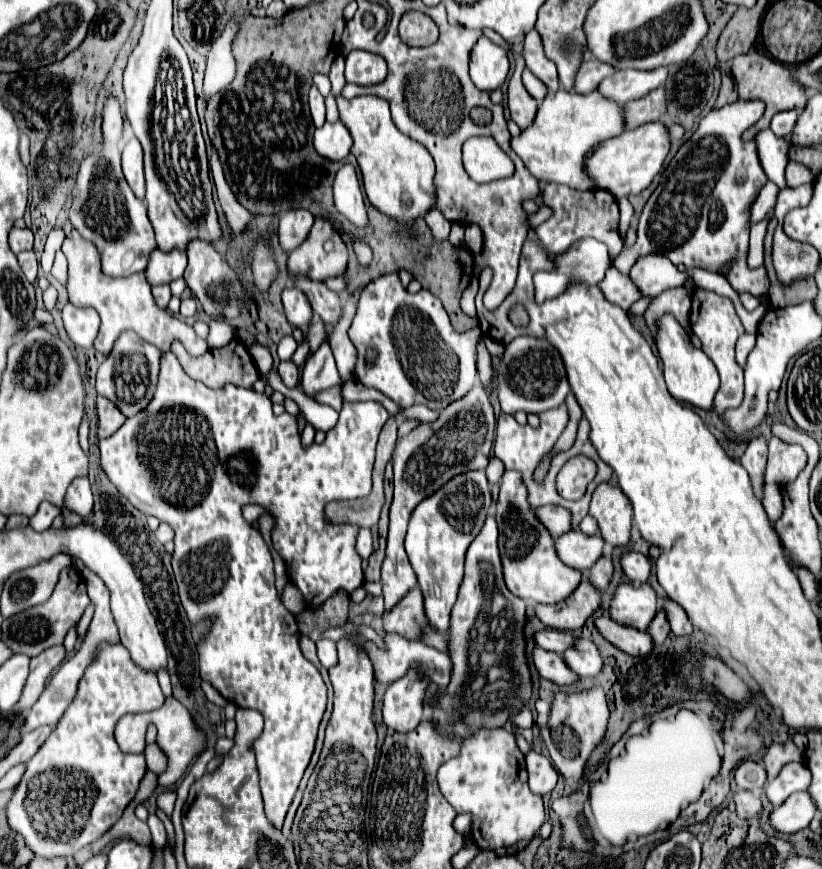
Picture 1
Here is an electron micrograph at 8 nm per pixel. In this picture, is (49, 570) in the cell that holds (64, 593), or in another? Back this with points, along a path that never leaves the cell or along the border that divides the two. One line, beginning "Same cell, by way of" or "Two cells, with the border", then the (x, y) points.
Two cells, with the border (4, 619), (19, 614), (19, 612), (23, 612), (27, 608), (47, 602), (59, 581), (61, 572), (71, 565)

